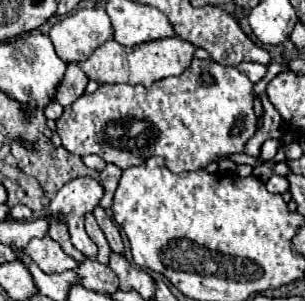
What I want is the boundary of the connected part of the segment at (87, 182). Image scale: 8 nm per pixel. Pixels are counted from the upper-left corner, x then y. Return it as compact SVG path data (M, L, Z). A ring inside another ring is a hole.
M77 177L73 181L65 183L47 207L47 215L57 215L57 213L65 215L67 225L69 225L71 243L85 257L95 257L97 245L85 233L83 215L99 205L103 193L105 193L105 189L103 189L101 181L97 181L93 177Z

